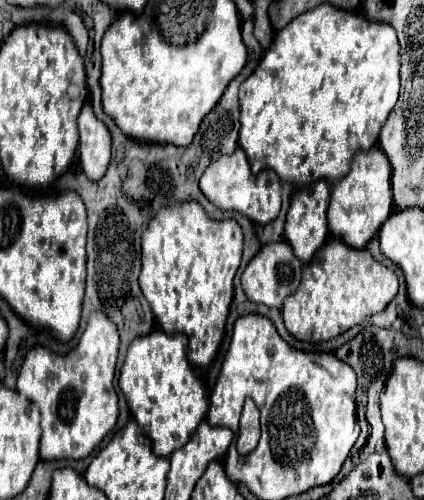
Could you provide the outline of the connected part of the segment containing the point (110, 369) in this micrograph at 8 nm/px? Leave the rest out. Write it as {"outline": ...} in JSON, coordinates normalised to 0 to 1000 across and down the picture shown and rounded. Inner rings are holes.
{"outline":[[[222,622],[189,686],[151,714],[104,690],[80,690],[66,702],[42,754],[42,786],[94,818],[99,918],[198,918],[269,858],[278,838],[278,790],[264,762],[278,690],[283,674],[274,650],[241,622]]]}

